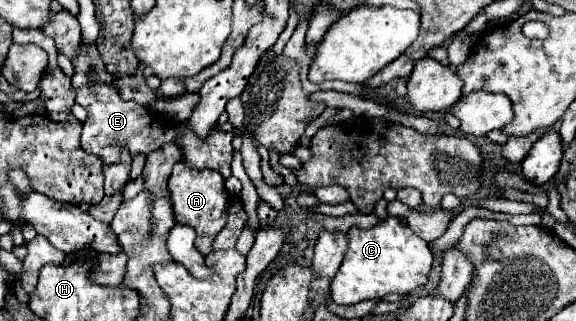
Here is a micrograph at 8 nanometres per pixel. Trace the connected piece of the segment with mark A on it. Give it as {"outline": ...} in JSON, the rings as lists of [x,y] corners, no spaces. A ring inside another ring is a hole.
{"outline":[[[179,161],[173,167],[173,173],[169,177],[169,191],[171,191],[171,203],[173,203],[173,213],[175,213],[177,223],[193,227],[197,233],[197,239],[195,239],[197,251],[201,251],[201,255],[209,255],[215,235],[227,223],[225,179],[221,179],[221,173],[213,169],[191,169]]]}

